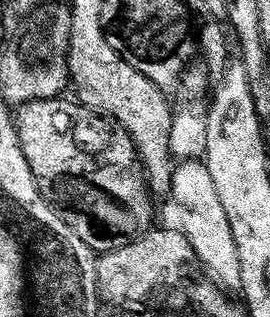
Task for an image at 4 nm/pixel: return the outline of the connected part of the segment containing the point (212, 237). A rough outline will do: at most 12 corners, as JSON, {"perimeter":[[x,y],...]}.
{"perimeter":[[204,161],[173,169],[178,229],[226,289],[241,287],[239,256]]}

